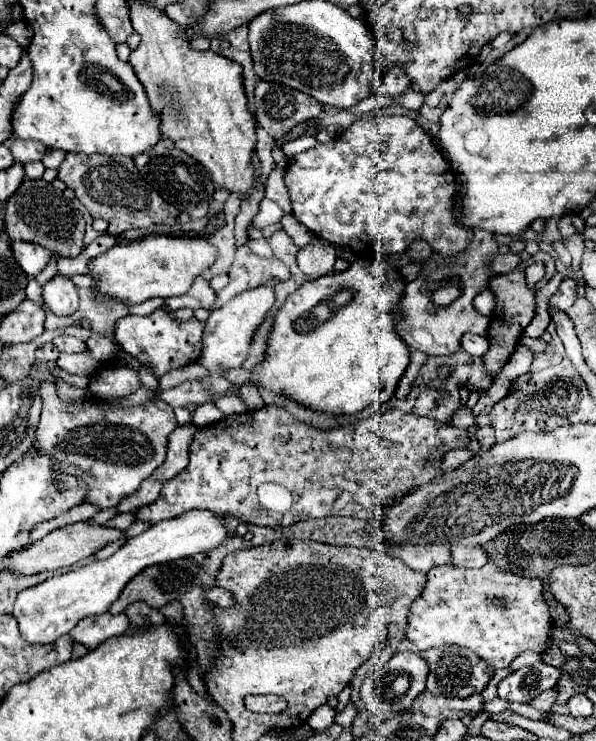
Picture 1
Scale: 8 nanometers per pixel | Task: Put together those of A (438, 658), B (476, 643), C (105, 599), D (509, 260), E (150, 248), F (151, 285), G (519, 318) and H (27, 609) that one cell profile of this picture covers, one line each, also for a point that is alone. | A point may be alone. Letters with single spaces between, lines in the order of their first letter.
A
B
C H
D
E F
G

